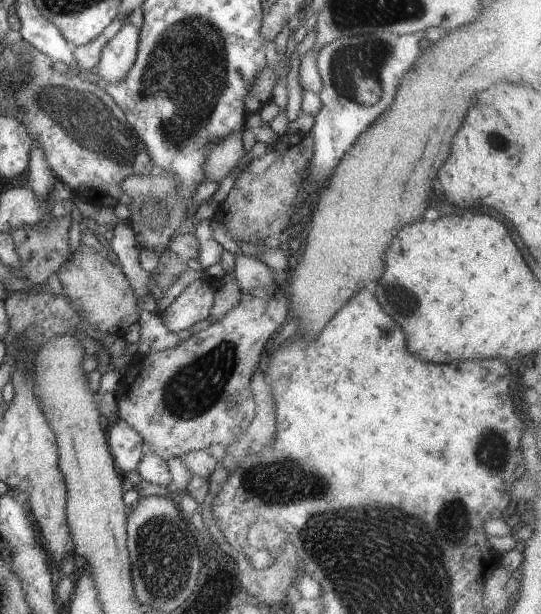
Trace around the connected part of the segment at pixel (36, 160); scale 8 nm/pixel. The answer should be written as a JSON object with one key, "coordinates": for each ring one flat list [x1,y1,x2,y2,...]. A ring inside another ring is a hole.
{"coordinates":[[33,143,28,162,27,186,41,199,51,196,56,178,53,176,45,155,37,143]]}

